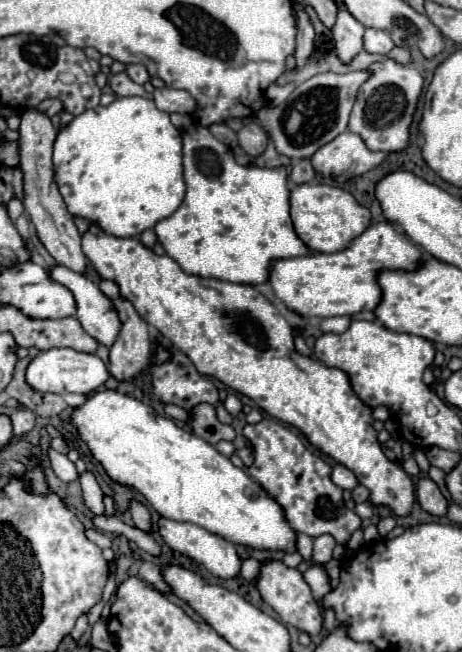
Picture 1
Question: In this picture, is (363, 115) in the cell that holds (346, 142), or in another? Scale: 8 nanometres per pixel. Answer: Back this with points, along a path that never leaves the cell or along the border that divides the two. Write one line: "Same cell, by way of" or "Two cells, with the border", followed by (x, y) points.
Two cells, with the border (348, 130), (360, 135), (361, 139), (365, 141), (365, 145), (371, 151), (391, 153)

